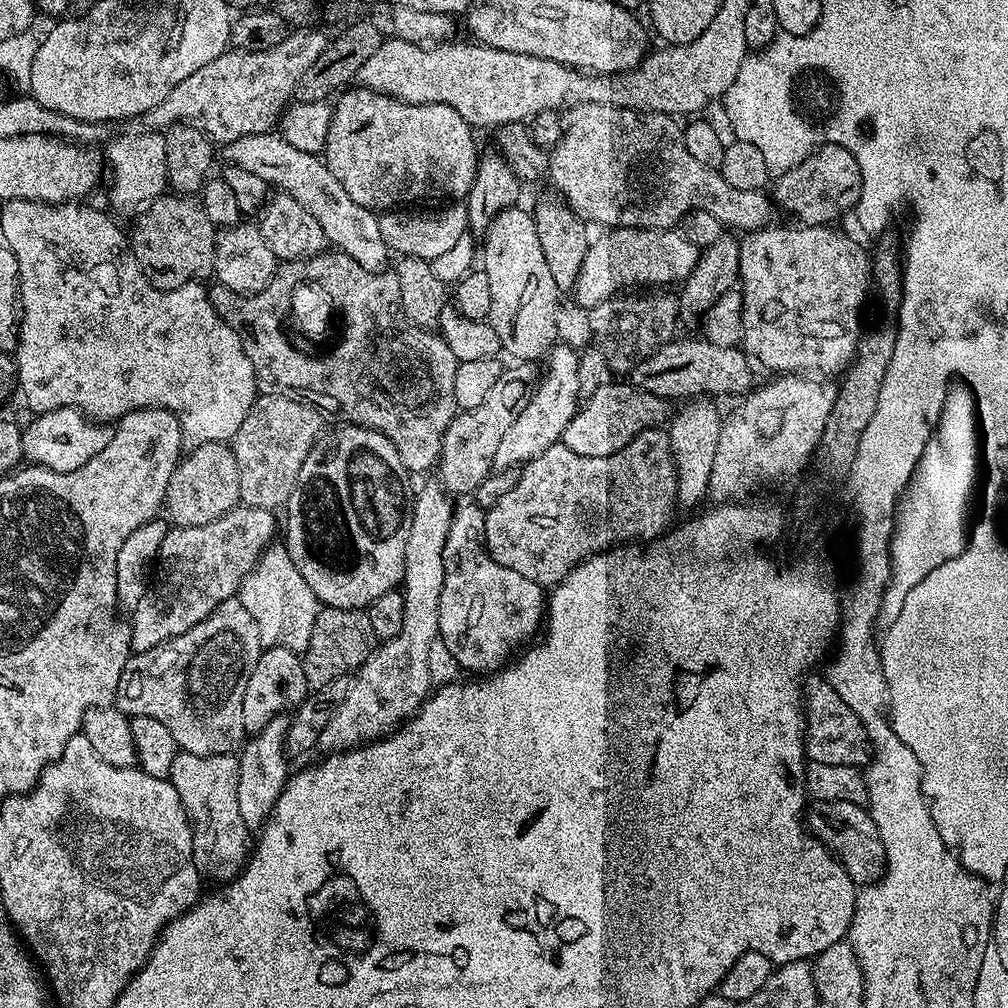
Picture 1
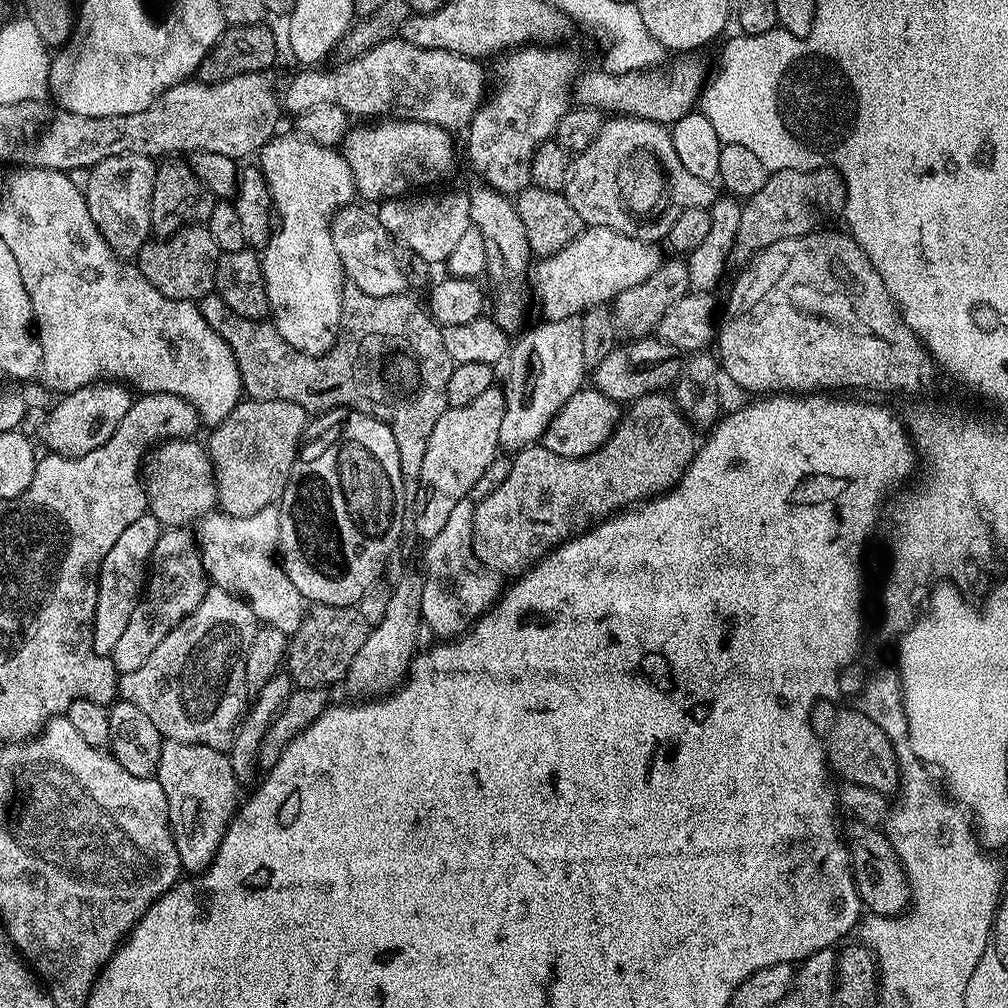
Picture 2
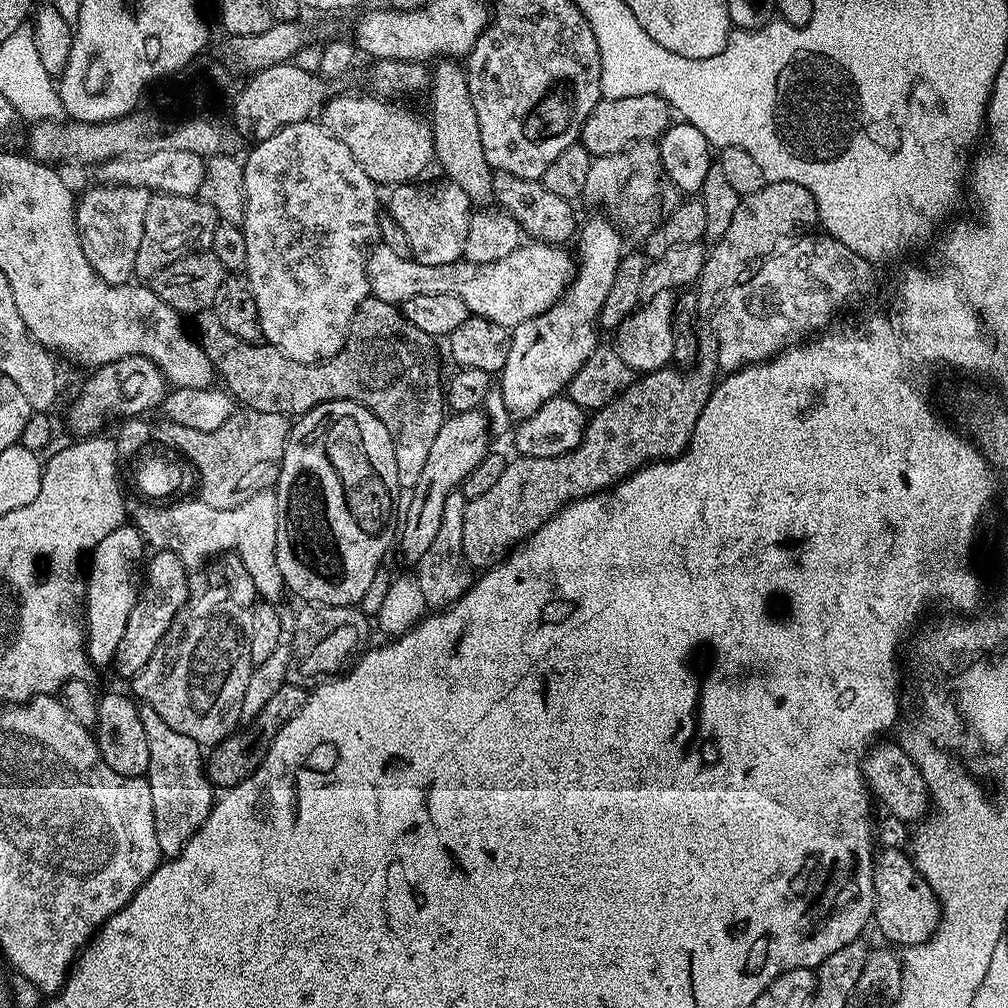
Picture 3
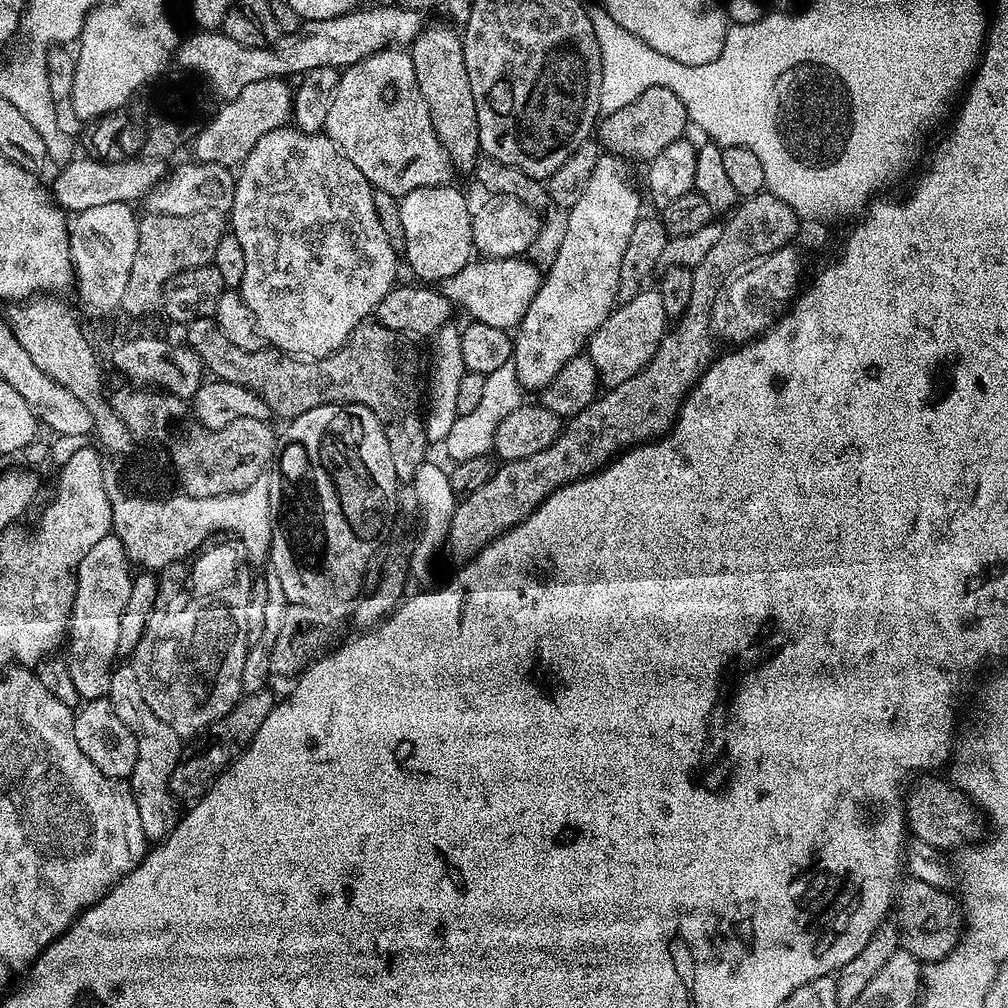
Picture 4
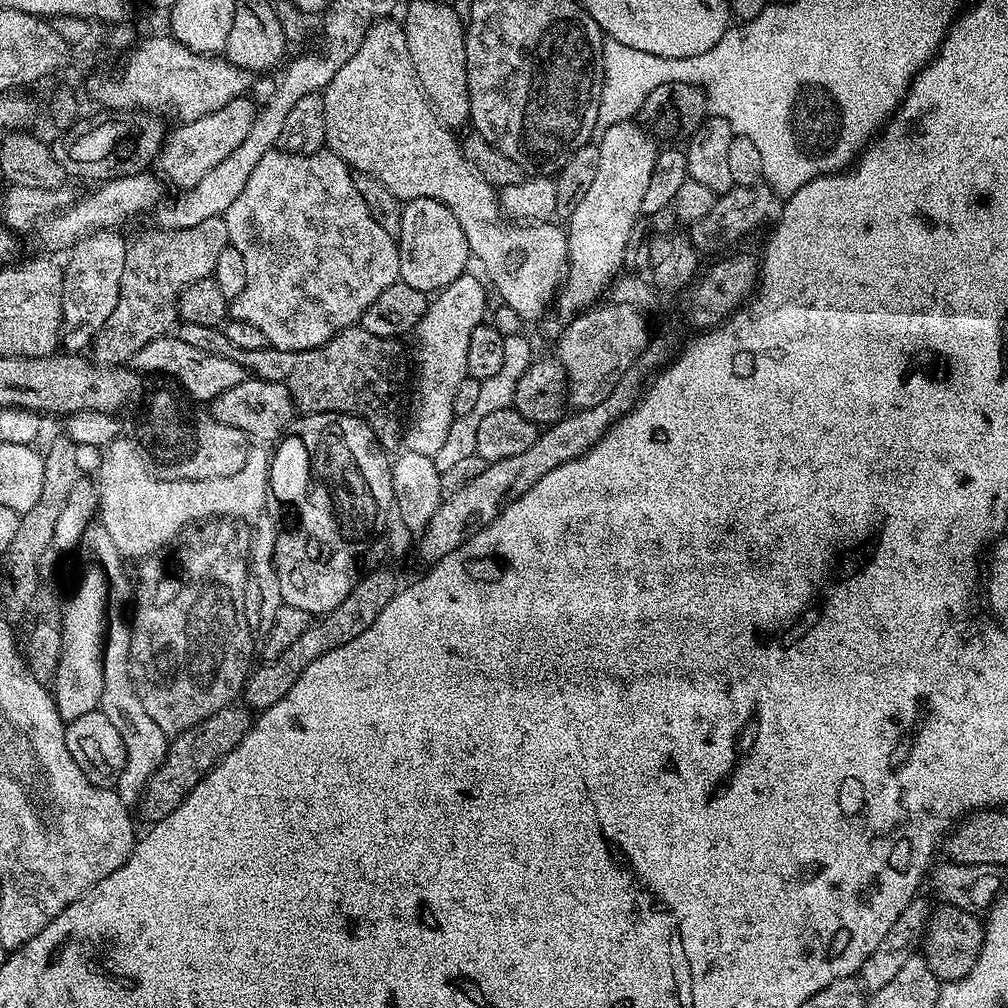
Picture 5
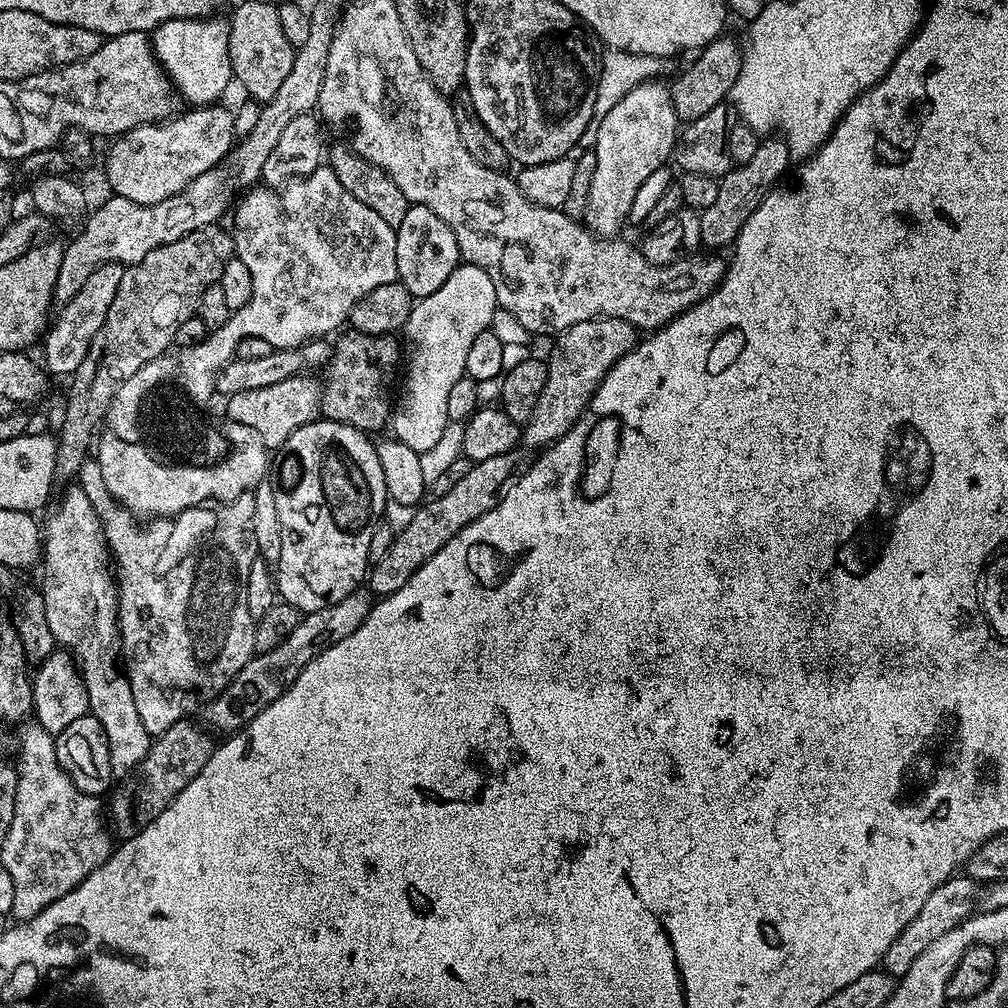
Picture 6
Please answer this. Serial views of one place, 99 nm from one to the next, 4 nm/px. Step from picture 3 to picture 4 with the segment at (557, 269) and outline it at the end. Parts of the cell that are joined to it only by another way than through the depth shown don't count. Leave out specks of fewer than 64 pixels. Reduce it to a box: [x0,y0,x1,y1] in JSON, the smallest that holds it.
[442,258,541,330]

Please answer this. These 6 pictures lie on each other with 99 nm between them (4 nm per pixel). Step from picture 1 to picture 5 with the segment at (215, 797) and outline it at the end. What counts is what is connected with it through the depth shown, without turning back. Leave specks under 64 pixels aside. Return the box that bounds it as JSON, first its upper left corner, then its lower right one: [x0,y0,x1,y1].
[99,595,170,806]

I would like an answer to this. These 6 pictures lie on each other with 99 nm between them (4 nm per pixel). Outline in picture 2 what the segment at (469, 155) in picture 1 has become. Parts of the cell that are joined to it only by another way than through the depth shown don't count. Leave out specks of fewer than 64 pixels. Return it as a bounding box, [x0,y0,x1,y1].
[342,118,456,202]

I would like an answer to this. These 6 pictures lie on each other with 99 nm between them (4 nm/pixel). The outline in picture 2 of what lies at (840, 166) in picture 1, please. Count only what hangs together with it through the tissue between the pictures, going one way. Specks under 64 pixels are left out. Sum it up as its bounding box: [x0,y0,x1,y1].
[731,166,845,266]

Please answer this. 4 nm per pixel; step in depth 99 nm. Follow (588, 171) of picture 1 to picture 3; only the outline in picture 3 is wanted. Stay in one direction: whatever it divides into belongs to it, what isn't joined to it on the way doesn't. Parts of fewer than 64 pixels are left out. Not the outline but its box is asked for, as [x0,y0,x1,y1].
[583,142,682,236]

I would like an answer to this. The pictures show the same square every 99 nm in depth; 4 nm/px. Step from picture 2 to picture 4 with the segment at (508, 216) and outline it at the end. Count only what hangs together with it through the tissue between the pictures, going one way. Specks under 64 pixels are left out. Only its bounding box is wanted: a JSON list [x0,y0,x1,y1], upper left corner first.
[410,23,481,173]

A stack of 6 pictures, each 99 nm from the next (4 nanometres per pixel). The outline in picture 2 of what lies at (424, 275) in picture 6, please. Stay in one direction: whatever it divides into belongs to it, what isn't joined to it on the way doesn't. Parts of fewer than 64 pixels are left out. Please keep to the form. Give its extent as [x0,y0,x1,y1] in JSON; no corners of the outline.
[375,190,472,266]

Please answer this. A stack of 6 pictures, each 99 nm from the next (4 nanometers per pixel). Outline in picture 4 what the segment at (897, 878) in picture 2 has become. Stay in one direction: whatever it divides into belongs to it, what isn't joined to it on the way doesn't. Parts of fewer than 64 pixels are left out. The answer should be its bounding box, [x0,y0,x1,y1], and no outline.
[894,878,966,965]

